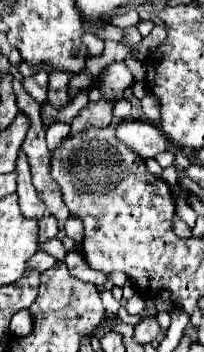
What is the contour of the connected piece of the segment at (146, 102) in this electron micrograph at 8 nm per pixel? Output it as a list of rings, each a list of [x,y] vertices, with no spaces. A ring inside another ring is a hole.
[[[146,93],[142,97],[142,111],[144,111],[146,119],[150,119],[150,121],[156,123],[160,119],[160,103],[158,103],[158,97],[152,95],[152,93]]]

